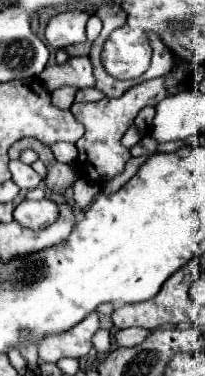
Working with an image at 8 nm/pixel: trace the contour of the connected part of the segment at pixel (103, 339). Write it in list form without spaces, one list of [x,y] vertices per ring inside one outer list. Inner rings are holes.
[[[100,327],[98,335],[94,335],[94,347],[98,351],[98,359],[102,359],[110,351],[110,331],[106,327]]]

